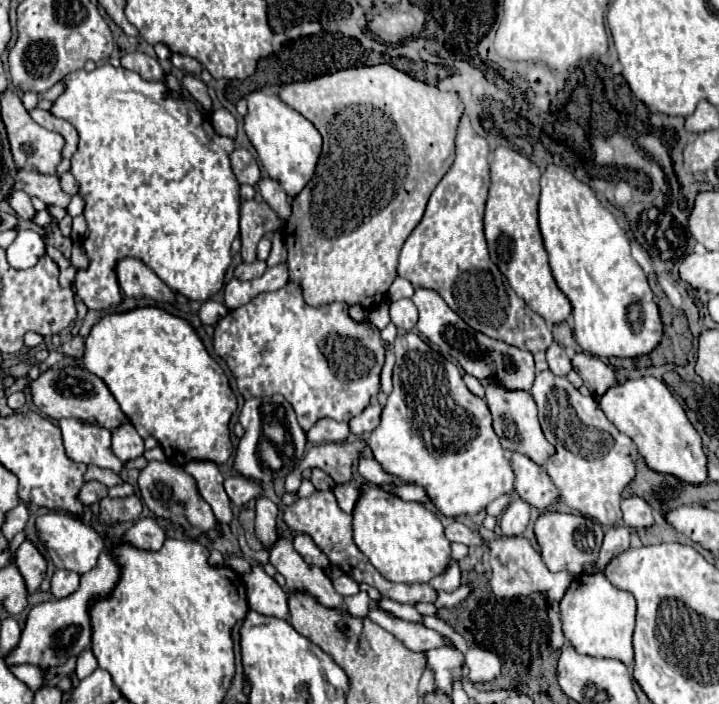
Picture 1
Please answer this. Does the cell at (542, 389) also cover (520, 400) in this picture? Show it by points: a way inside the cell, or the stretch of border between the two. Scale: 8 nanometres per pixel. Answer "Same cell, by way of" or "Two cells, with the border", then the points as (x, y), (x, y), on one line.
Two cells, with the border (530, 392), (537, 405), (542, 431), (546, 439), (555, 447), (555, 452), (553, 452), (553, 455), (543, 466)

